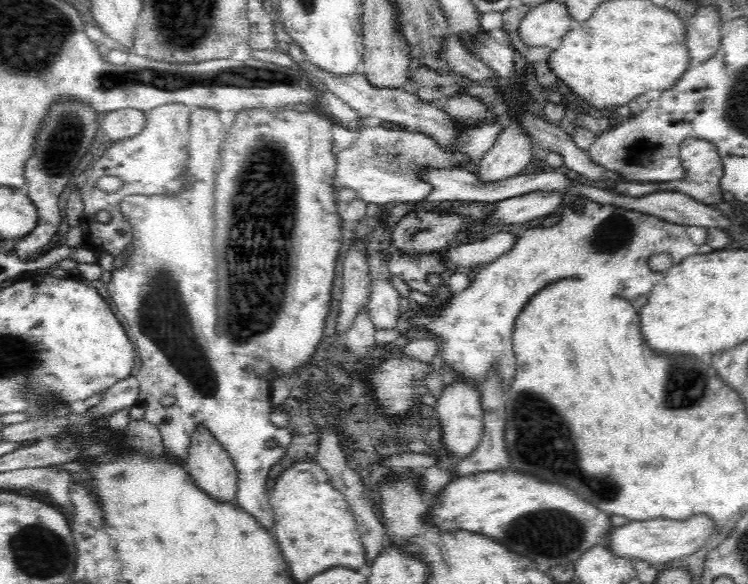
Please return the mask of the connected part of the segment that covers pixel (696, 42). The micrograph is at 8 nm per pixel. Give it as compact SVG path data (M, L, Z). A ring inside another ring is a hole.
M704 5L689 19L686 36L688 36L688 52L690 65L696 66L711 59L720 48L723 26L720 13L716 7Z

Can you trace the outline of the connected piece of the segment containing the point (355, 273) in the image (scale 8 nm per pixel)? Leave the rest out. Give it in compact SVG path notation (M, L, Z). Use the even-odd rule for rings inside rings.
M354 241L345 252L343 259L343 292L338 304L336 316L336 332L345 334L355 321L358 311L369 302L372 292L371 276L369 275L369 262L367 248L364 242Z

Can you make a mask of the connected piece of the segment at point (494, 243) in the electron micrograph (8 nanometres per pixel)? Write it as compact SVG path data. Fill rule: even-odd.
M503 230L472 243L460 242L456 247L448 244L443 249L443 256L446 261L450 260L457 267L463 266L470 269L488 264L507 253L514 246L517 238L512 231Z

